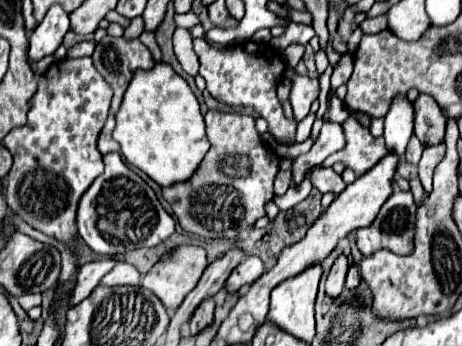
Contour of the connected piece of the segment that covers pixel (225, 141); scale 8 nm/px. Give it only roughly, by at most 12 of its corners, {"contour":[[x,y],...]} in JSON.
{"contour":[[208,111],[212,147],[162,193],[186,233],[234,241],[280,159],[252,115]]}

